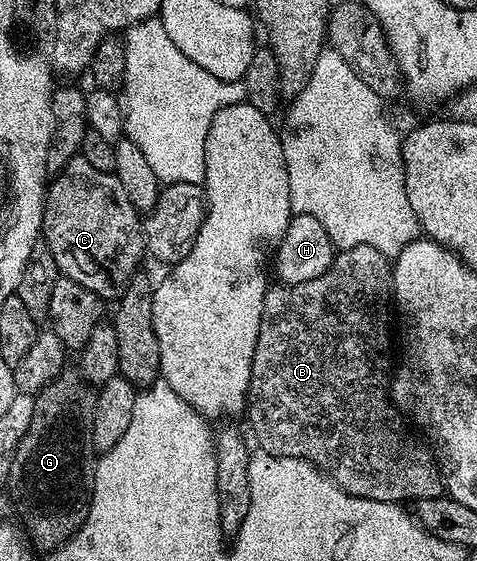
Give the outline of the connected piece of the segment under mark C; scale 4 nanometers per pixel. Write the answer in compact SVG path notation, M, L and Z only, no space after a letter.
M83 157L72 158L61 173L48 183L45 191L45 211L41 217L43 241L48 246L51 256L55 256L58 271L64 277L83 284L91 292L95 292L102 300L117 300L134 281L137 265L141 257L146 257L145 231L143 218L127 200L127 192L123 184L119 184L114 173L99 172L99 168L87 164Z

